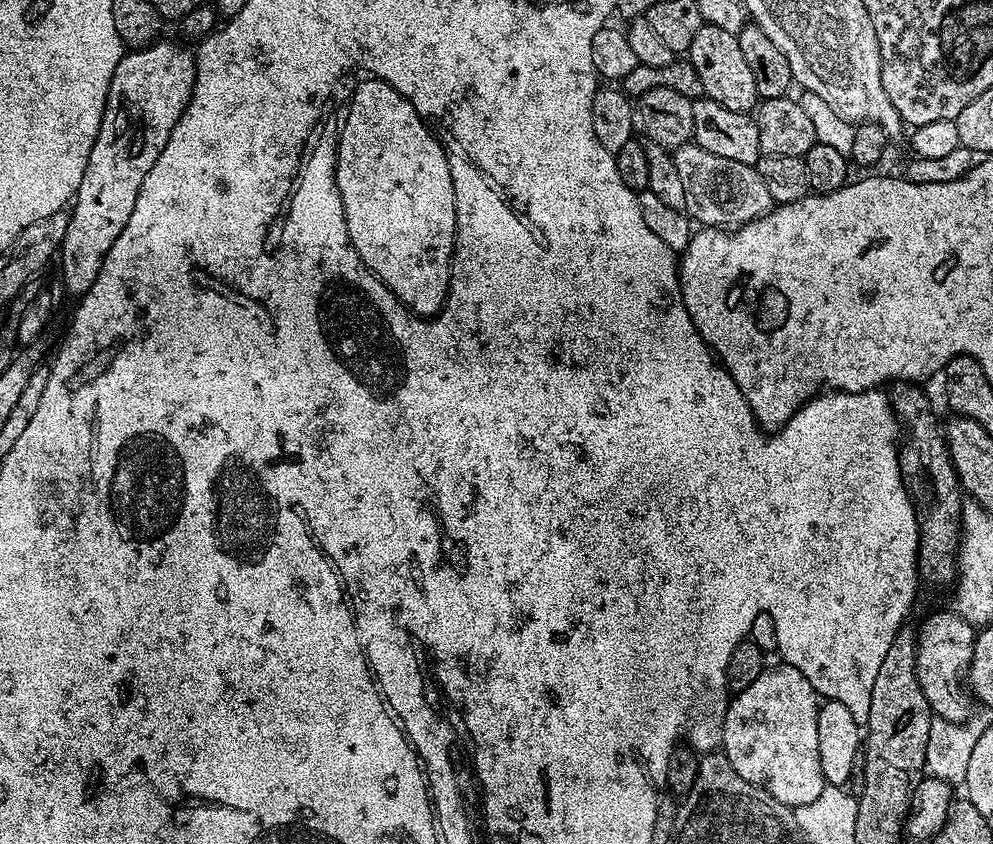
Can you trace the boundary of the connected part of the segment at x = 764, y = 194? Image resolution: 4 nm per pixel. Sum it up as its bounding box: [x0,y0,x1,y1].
[672,142,774,230]

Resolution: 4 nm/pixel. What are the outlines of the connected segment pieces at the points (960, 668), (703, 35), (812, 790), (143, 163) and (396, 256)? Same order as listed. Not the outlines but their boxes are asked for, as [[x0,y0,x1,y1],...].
[[916,612,977,724],[686,23,757,113],[722,662,826,810],[58,39,196,298],[334,78,456,318]]

